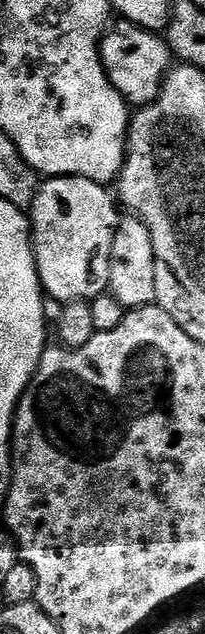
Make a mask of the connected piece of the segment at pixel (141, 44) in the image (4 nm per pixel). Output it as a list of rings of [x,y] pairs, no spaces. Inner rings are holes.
[[[116,20],[104,36],[101,52],[107,77],[128,103],[142,107],[159,98],[163,81],[173,68],[173,54],[158,32],[143,29],[131,21]]]

